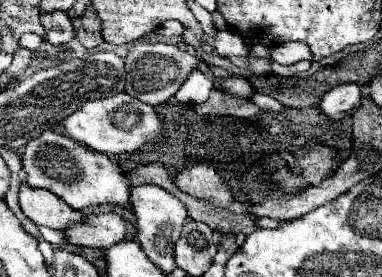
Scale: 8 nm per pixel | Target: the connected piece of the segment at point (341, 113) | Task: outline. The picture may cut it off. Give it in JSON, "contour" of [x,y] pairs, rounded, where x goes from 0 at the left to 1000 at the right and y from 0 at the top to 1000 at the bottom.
{"contour":[[[893,303],[866,318],[846,354],[840,354],[840,404],[882,440],[898,433],[908,412],[924,412],[914,397],[935,397],[945,383],[945,318],[935,303]]]}

